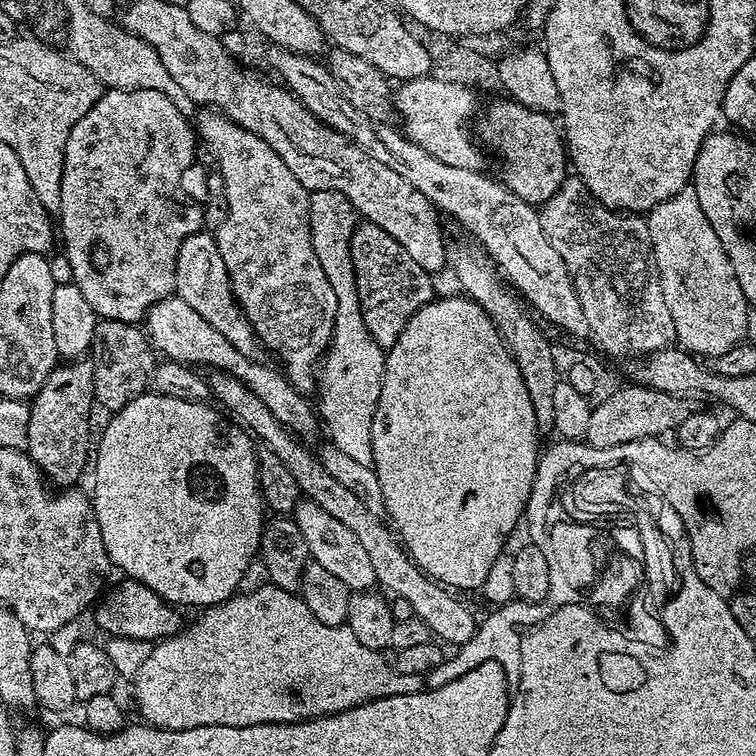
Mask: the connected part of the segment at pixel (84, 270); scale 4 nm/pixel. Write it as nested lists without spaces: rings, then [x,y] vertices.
[[[109,88],[66,138],[58,236],[64,239],[62,252],[70,258],[73,281],[101,320],[139,325],[159,300],[173,295],[178,246],[204,228],[203,207],[199,203],[183,204],[176,197],[180,179],[196,156],[196,144],[198,148],[197,133],[188,120],[158,90]]]

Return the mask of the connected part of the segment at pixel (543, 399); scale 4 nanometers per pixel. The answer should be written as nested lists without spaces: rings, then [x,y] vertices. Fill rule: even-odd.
[[[479,247],[458,248],[450,256],[450,268],[456,275],[463,291],[476,303],[483,306],[489,318],[494,322],[504,345],[514,358],[518,370],[522,374],[522,382],[526,382],[526,390],[530,394],[530,402],[534,402],[534,418],[536,427],[541,433],[553,431],[556,415],[554,414],[554,394],[556,385],[561,383],[562,376],[556,373],[556,356],[552,353],[552,344],[544,337],[544,332],[532,321],[533,313],[526,307],[525,301],[502,279],[491,256]]]

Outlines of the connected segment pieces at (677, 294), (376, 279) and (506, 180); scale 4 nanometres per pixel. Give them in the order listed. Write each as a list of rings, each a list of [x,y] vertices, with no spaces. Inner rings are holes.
[[[691,186],[678,190],[674,198],[666,198],[666,202],[654,206],[646,219],[656,268],[660,271],[662,294],[666,294],[666,306],[670,306],[674,318],[679,347],[692,352],[702,347],[705,357],[710,358],[716,352],[714,338],[718,329],[727,347],[741,343],[748,328],[748,299],[742,294],[742,286],[738,286],[734,266],[730,266],[722,242],[718,242],[714,226],[710,226],[706,214],[702,214],[698,194]]]
[[[357,223],[350,242],[350,258],[354,262],[356,289],[366,330],[370,330],[380,348],[392,348],[410,317],[434,299],[433,277],[406,254],[402,242],[390,238],[390,234],[377,224]]]
[[[511,98],[503,99],[494,101],[484,113],[479,113],[475,121],[479,143],[489,153],[500,155],[498,180],[501,184],[528,204],[545,204],[570,176],[561,125],[557,121],[555,124],[552,121],[555,119],[547,112],[532,110]]]

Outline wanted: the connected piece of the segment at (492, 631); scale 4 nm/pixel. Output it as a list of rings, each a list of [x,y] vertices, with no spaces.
[[[522,599],[513,600],[507,604],[499,605],[477,625],[473,638],[455,649],[455,656],[447,657],[443,663],[435,667],[424,677],[427,689],[438,689],[449,682],[457,681],[463,674],[468,674],[483,662],[496,661],[504,668],[504,672],[512,678],[517,675],[520,665],[520,650],[522,633],[540,625],[551,612],[549,603],[530,603]]]

